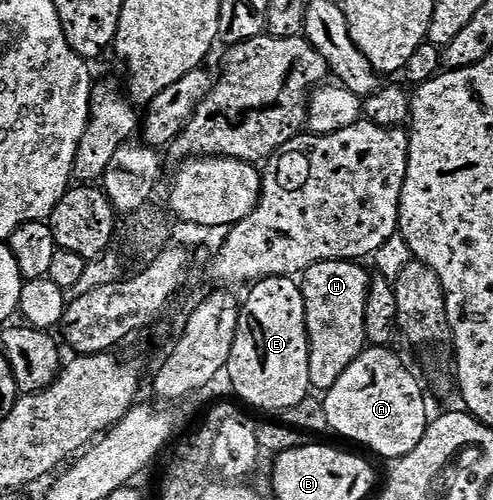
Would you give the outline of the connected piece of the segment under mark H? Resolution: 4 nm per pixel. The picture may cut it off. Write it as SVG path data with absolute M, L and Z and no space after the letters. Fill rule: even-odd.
M356 260L320 261L300 278L309 333L310 383L314 390L327 391L339 383L339 375L365 352L364 311L367 307L371 273Z

